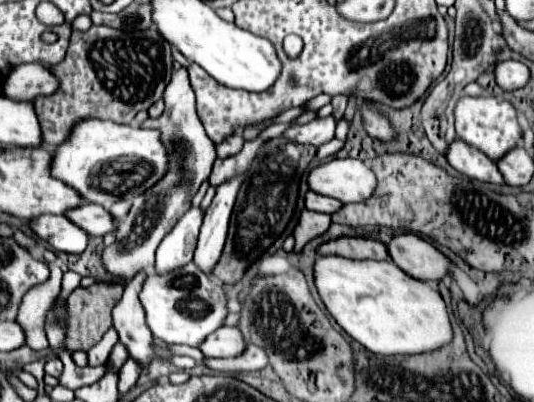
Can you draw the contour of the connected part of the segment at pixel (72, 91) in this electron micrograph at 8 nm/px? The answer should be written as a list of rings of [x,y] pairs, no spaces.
[[[151,25],[147,31],[121,31],[111,27],[91,27],[89,31],[73,31],[69,49],[65,59],[57,65],[51,65],[49,71],[59,79],[59,89],[51,95],[39,95],[31,103],[35,107],[39,125],[41,125],[41,145],[55,147],[65,141],[71,125],[79,119],[109,119],[115,123],[131,123],[139,111],[147,111],[153,103],[163,97],[163,91],[171,79],[173,59],[171,59],[171,45],[161,39],[157,27]]]

